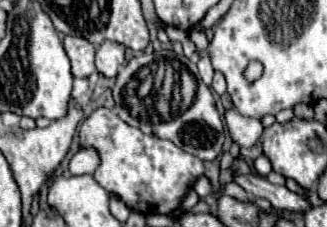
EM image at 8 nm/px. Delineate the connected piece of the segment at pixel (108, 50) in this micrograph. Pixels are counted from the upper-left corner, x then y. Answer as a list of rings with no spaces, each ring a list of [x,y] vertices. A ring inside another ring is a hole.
[[[104,41],[96,51],[96,69],[106,79],[116,79],[120,67],[124,65],[124,47],[114,41]]]

